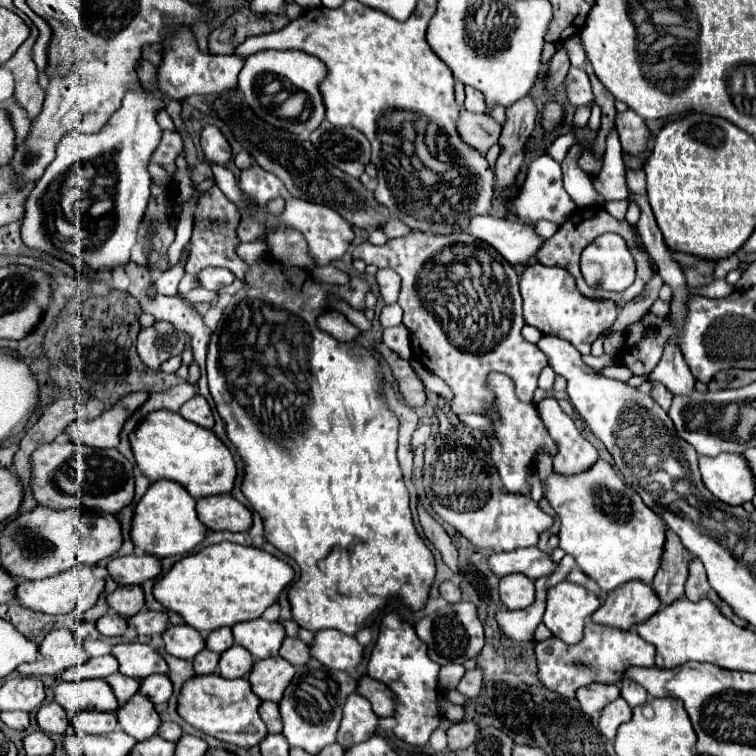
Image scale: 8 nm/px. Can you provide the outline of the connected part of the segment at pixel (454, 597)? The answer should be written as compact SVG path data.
M445 582L439 586L439 592L441 596L447 600L447 602L459 602L461 600L461 590L457 588L457 584L453 582Z

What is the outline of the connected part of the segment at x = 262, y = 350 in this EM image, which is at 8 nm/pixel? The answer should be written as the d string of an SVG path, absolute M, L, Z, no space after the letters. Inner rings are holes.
M261 260L253 266L249 266L247 276L245 276L245 288L239 290L231 302L227 304L215 332L211 334L211 342L209 342L209 352L207 352L207 376L209 376L209 392L215 400L217 412L225 422L225 434L229 438L229 442L235 446L237 454L243 458L245 466L243 466L243 482L241 482L241 490L245 494L245 498L251 502L251 506L261 514L263 518L263 526L265 526L265 538L267 542L271 542L277 550L289 554L301 570L301 576L297 582L291 584L287 596L289 596L289 604L291 604L291 614L293 620L311 632L319 632L325 628L333 628L339 630L343 634L353 636L357 630L369 626L379 612L385 608L389 598L401 598L403 604L411 606L413 610L423 610L427 604L427 596L429 596L429 588L433 584L435 578L435 562L433 562L433 554L431 550L425 546L423 538L417 534L415 526L413 526L413 518L411 518L411 510L409 510L409 492L403 484L403 476L401 476L401 468L397 464L397 430L399 430L399 420L397 416L391 412L391 408L381 400L383 396L383 370L379 360L363 346L359 344L341 344L337 340L333 340L333 336L329 336L327 332L323 332L315 320L325 314L331 312L331 304L329 304L329 296L335 296L337 300L345 300L351 308L365 312L365 296L371 290L369 282L363 280L361 276L349 276L349 282L343 286L337 284L323 284L317 282L307 270L297 268L297 266L287 266L287 264L279 264L279 262L269 262L269 260ZM299 276L301 282L299 284L291 284L287 282L287 278Z

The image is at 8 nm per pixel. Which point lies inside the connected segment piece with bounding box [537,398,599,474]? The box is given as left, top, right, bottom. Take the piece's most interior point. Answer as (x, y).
(574, 454)

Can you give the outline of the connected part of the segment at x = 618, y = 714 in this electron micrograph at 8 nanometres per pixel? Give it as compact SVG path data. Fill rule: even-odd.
M617 698L611 704L607 704L605 710L601 710L601 718L599 718L599 730L605 738L613 740L617 734L617 728L627 722L631 718L631 706L625 704L625 700Z

